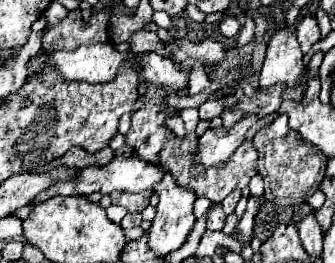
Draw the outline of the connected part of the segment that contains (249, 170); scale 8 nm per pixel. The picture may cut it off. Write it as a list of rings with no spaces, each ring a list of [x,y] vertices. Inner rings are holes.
[[[182,109],[180,111],[180,117],[184,119],[184,125],[186,125],[186,139],[178,139],[174,137],[172,141],[166,143],[166,147],[162,149],[160,153],[160,159],[162,159],[162,165],[170,169],[170,173],[174,175],[174,179],[182,185],[182,187],[190,187],[192,191],[196,191],[196,195],[206,195],[210,201],[214,203],[220,203],[228,193],[232,193],[234,189],[244,189],[248,187],[248,181],[258,173],[258,153],[252,145],[252,139],[248,139],[246,143],[242,143],[234,153],[232,157],[224,163],[224,165],[210,165],[208,169],[204,169],[202,165],[192,165],[192,161],[188,161],[188,153],[192,153],[192,149],[196,149],[196,141],[200,139],[196,135],[196,125],[200,121],[198,117],[198,109]]]

